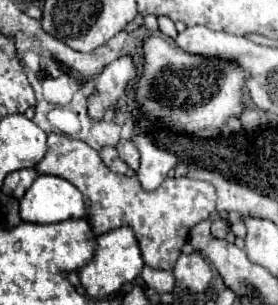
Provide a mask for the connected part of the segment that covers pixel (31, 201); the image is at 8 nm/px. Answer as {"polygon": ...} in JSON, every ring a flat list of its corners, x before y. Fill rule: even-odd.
{"polygon":[[38,176,20,200,20,218,32,224,54,224,86,216,82,194,60,176]]}

